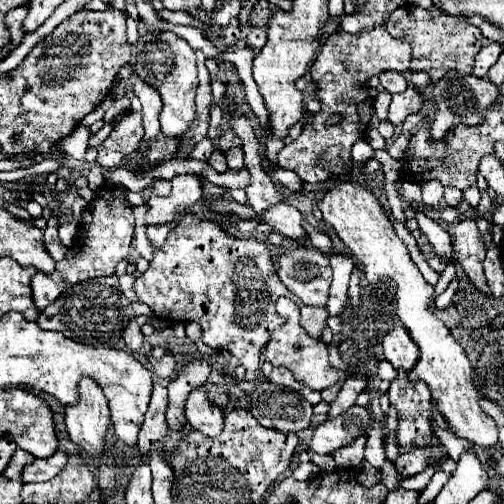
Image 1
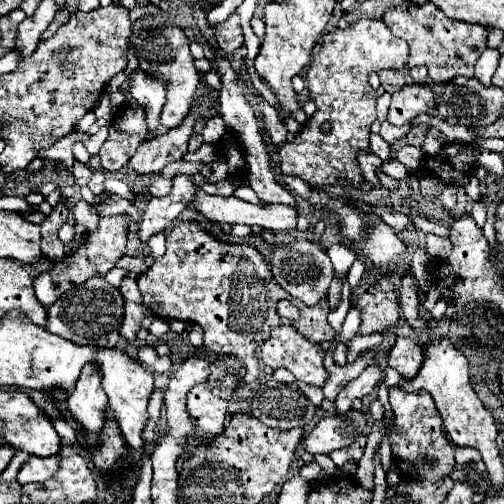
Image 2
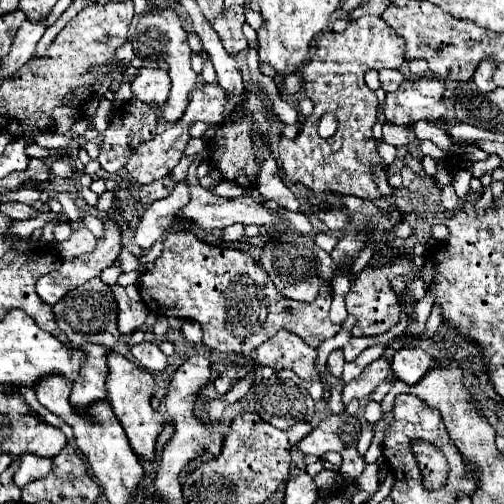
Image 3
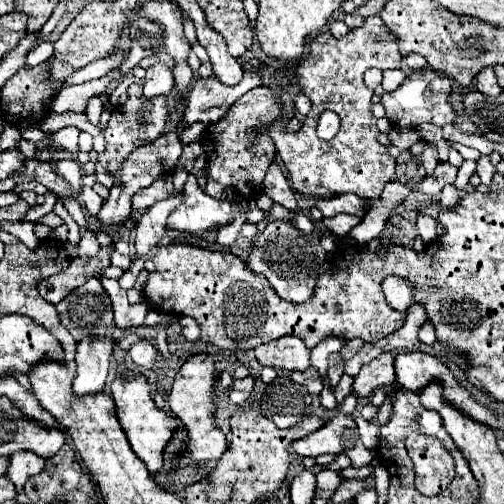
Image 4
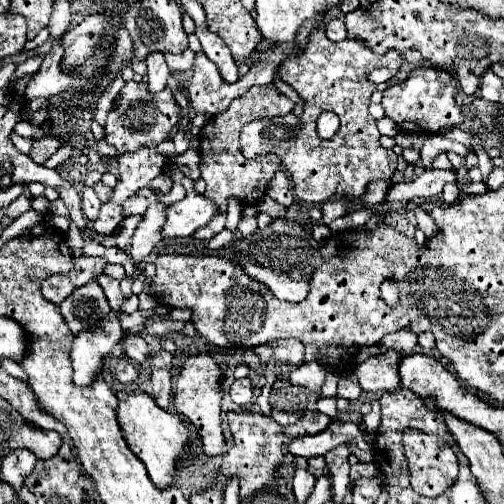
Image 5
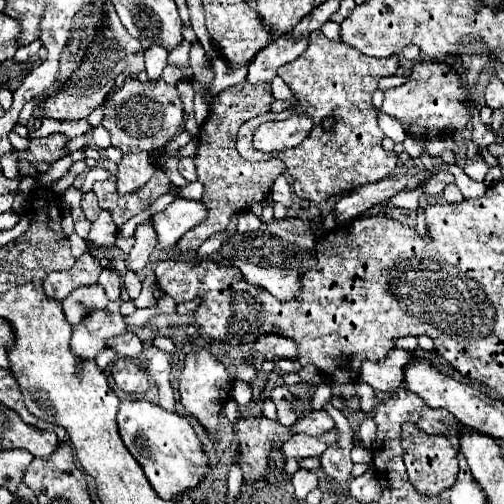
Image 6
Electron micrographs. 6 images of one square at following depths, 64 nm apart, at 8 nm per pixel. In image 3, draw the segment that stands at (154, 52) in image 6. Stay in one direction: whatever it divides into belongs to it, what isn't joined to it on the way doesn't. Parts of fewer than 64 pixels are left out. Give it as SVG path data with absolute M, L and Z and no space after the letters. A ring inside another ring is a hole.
M140 68L140 74L132 82L132 94L156 108L162 108L168 100L170 76L162 68Z

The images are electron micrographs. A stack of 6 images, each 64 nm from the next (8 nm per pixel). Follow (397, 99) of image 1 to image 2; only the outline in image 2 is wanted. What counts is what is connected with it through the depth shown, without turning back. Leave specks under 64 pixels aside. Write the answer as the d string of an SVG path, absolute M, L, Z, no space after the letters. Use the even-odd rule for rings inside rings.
M404 84L400 92L392 94L388 122L396 126L410 124L416 116L426 114L428 110L436 108L436 96L430 86L422 84Z

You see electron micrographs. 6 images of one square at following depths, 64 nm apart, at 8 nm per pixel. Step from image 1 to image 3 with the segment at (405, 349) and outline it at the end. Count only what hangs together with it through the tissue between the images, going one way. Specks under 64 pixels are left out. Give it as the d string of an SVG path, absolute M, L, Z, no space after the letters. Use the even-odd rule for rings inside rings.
M402 348L392 358L394 376L408 386L418 384L428 374L428 370L432 370L434 366L436 366L434 358L428 356L420 348L418 350L416 348Z

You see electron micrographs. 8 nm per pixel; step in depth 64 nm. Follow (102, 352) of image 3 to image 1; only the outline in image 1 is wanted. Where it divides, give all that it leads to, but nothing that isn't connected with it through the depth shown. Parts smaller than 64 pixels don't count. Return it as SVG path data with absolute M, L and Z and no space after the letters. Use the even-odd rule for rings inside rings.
M82 376L78 382L78 402L66 406L66 430L70 440L80 444L92 458L104 454L104 436L110 424L108 400L96 380Z

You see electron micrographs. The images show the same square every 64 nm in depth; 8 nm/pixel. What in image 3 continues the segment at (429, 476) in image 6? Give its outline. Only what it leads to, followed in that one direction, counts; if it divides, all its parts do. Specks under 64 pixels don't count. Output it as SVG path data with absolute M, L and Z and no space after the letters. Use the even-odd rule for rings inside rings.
M416 440L412 444L412 452L414 452L416 462L420 466L420 476L422 476L424 488L426 490L440 490L446 484L448 470L450 470L446 456L426 440Z

